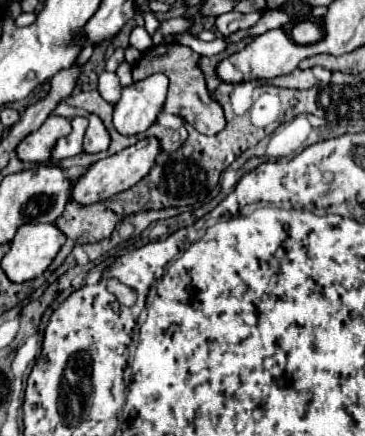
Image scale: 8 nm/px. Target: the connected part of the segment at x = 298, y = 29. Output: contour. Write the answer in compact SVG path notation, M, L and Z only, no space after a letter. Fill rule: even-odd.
M297 21L291 29L291 39L299 45L309 45L309 43L317 43L323 37L323 27L315 21Z

